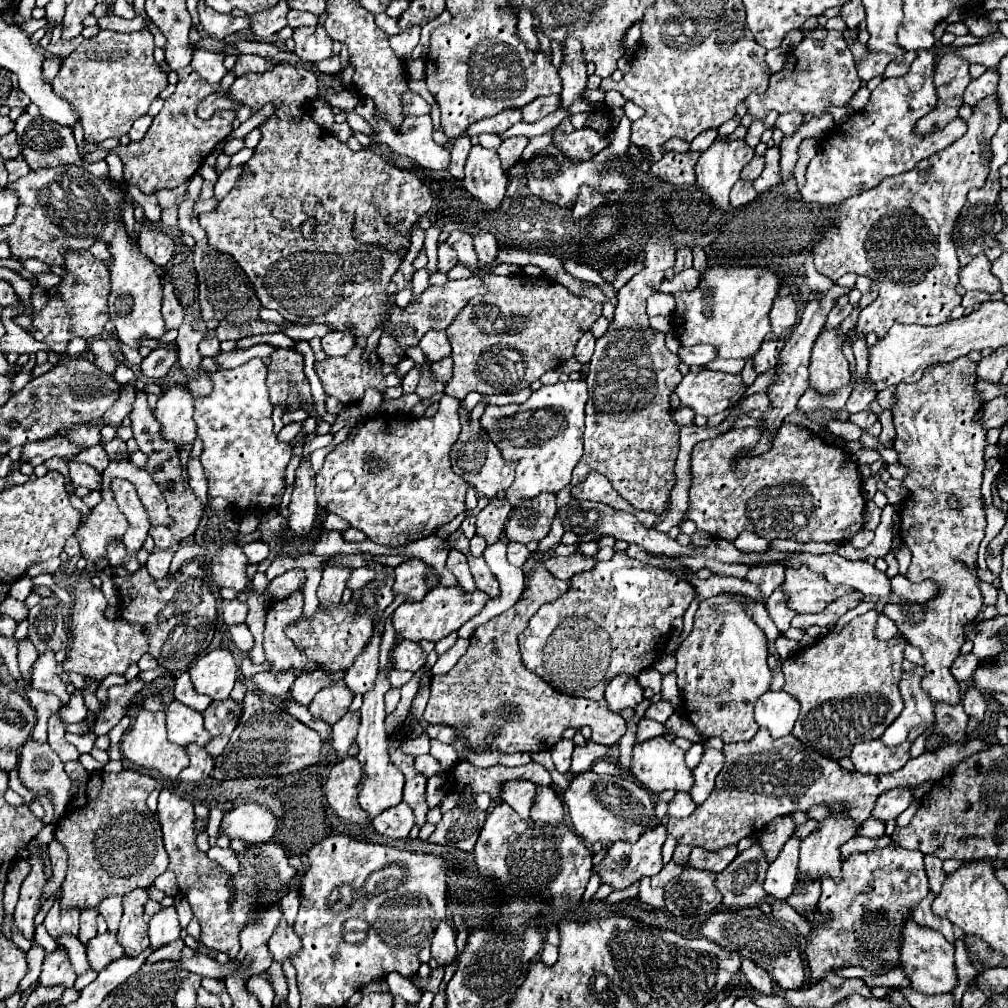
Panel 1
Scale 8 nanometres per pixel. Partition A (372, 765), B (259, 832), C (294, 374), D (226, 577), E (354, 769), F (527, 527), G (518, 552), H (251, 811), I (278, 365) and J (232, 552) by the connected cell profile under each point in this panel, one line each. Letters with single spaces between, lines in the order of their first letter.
A
B H
C I
D J
E
F
G

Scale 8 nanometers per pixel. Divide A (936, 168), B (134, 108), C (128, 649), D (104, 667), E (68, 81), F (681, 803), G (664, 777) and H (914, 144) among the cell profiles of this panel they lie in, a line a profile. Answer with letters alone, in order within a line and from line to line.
A
B E
C D
F
G
H

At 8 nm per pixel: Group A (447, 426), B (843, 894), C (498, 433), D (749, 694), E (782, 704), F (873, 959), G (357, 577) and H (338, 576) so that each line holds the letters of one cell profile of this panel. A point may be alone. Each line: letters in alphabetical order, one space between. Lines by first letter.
A
B F
C
D
E
G
H

